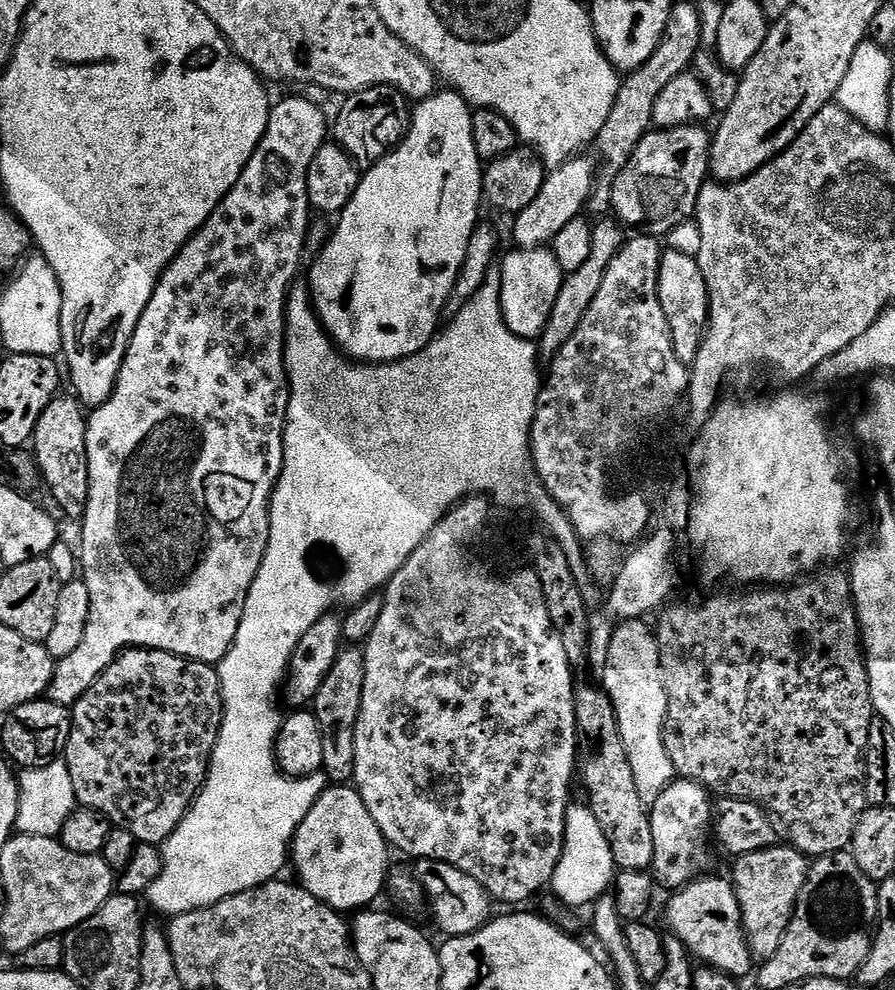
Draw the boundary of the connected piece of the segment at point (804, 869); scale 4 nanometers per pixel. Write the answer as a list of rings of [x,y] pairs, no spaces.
[[[777,846],[735,857],[730,873],[732,889],[742,910],[742,922],[748,932],[748,945],[757,961],[769,960],[782,946],[782,938],[790,926],[798,894],[808,877],[809,857],[791,846]]]

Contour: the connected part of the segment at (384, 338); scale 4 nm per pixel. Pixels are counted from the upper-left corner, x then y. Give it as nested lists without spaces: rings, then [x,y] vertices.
[[[440,90],[435,96],[419,101],[415,105],[412,123],[403,142],[392,149],[388,155],[383,156],[381,160],[375,161],[369,167],[372,168],[369,172],[367,169],[361,175],[360,185],[354,198],[350,198],[350,202],[344,207],[344,211],[339,213],[335,221],[337,222],[336,233],[333,236],[331,233],[330,239],[319,249],[320,257],[313,262],[312,273],[309,274],[308,281],[306,281],[312,297],[312,307],[316,309],[316,316],[333,344],[353,362],[392,364],[395,360],[405,360],[422,351],[434,339],[441,327],[440,315],[443,314],[444,307],[447,306],[448,299],[451,298],[452,291],[456,288],[456,279],[459,278],[460,271],[464,268],[464,259],[469,259],[470,238],[481,219],[480,199],[483,196],[485,199],[486,196],[486,168],[474,146],[472,114],[473,109],[469,101],[463,100],[459,92],[455,90]]]

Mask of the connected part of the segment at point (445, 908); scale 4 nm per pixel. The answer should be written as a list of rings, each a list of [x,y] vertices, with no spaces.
[[[437,860],[415,861],[414,871],[428,895],[430,920],[433,920],[445,933],[445,937],[469,936],[483,928],[489,920],[493,919],[492,900],[489,889],[484,888],[470,874],[462,874],[454,866]]]

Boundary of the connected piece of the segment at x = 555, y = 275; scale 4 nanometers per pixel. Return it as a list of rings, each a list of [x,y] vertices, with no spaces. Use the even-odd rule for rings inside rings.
[[[521,247],[521,252],[512,252],[504,261],[498,265],[500,274],[500,301],[502,302],[502,314],[506,326],[515,336],[521,336],[523,340],[535,341],[536,336],[544,332],[544,327],[548,324],[548,319],[552,316],[552,311],[558,308],[558,290],[562,290],[564,285],[565,272],[562,266],[558,266],[558,258],[547,247],[530,248]]]

